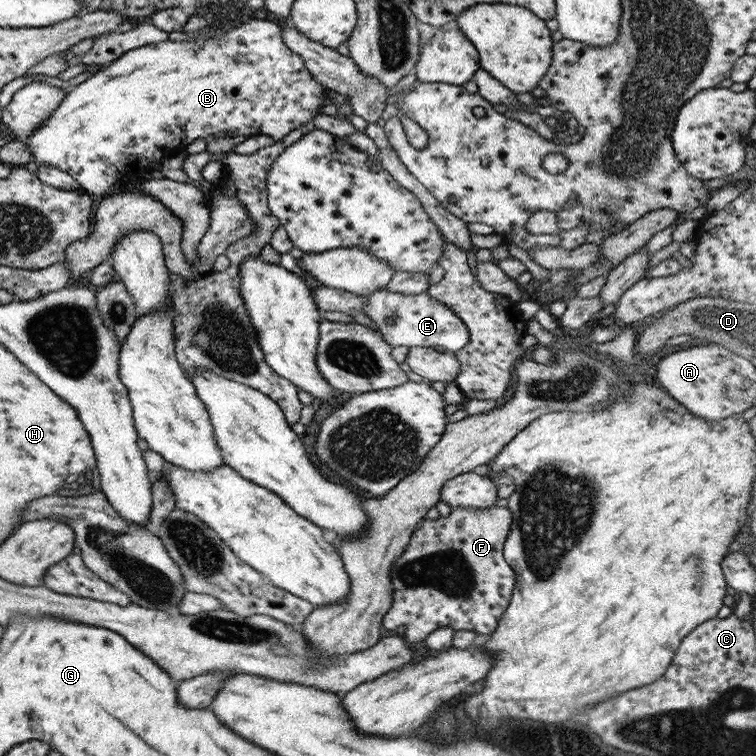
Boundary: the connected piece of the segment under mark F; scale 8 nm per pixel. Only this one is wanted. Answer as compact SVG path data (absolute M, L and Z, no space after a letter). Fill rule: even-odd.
M503 502L482 509L453 507L448 516L439 516L436 520L424 518L412 531L403 553L389 567L392 599L381 619L383 633L395 634L397 628L403 626L403 634L399 637L409 646L425 640L427 634L445 626L453 631L491 634L502 618L516 585L515 570L502 558L503 542L511 522L511 514Z

